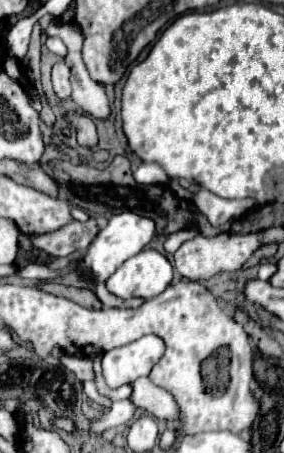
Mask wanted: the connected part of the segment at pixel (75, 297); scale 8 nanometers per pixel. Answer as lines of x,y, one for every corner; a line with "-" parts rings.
39,284
39,288
43,288
49,294
63,296
63,298
67,298
67,300
71,300
83,308
95,308
95,310
101,308
99,298
89,288
73,288
73,286
61,286
61,284

